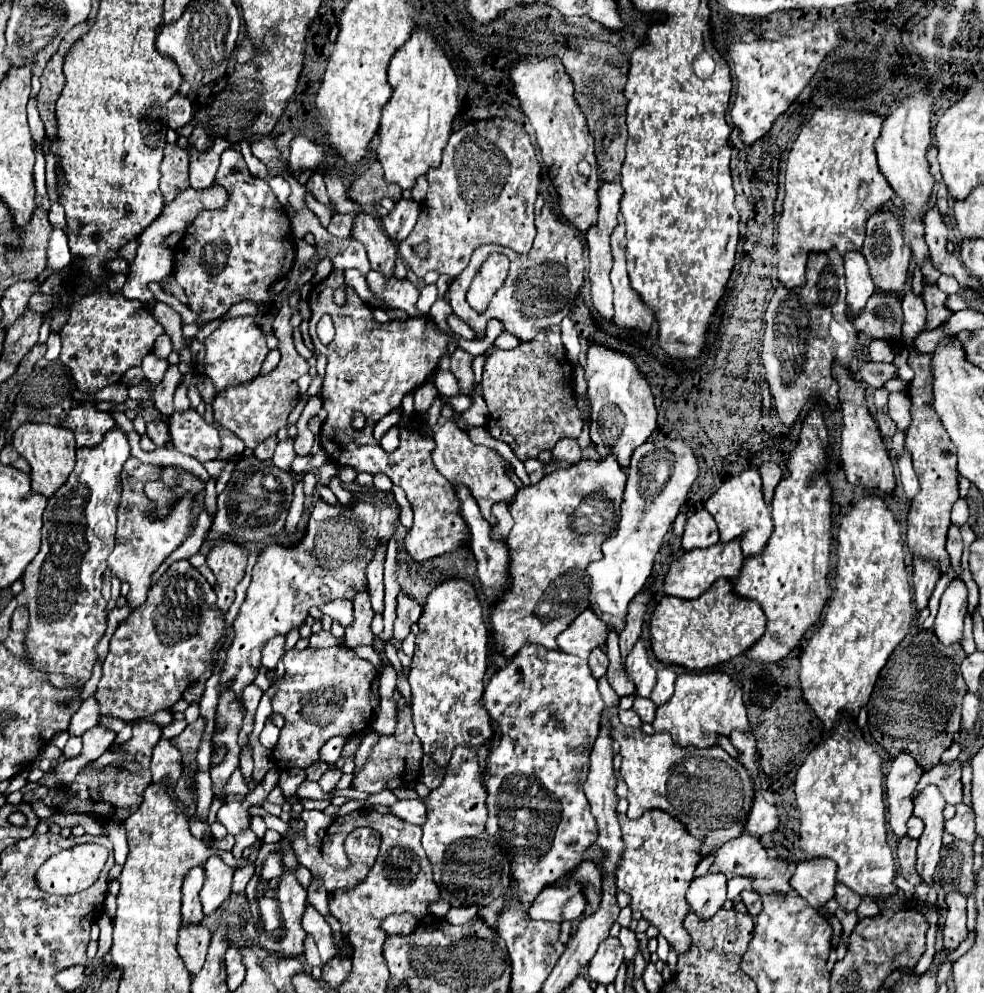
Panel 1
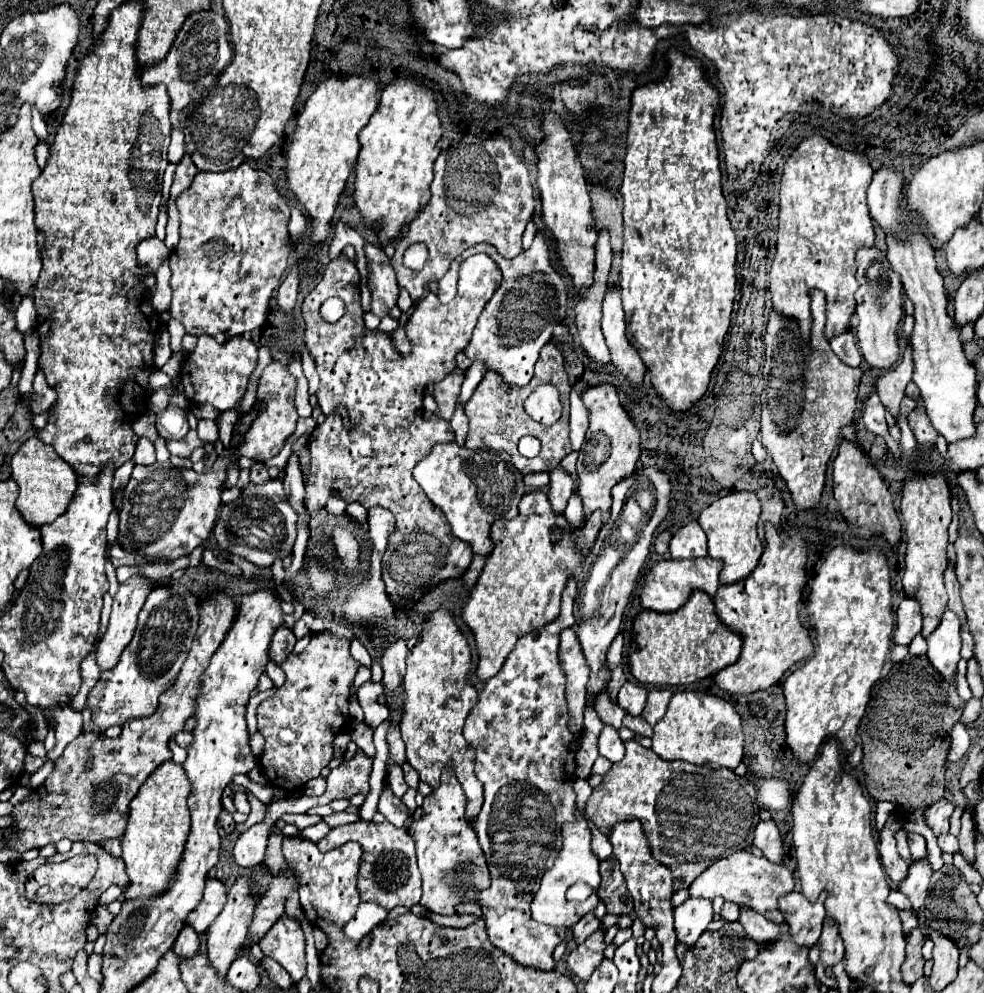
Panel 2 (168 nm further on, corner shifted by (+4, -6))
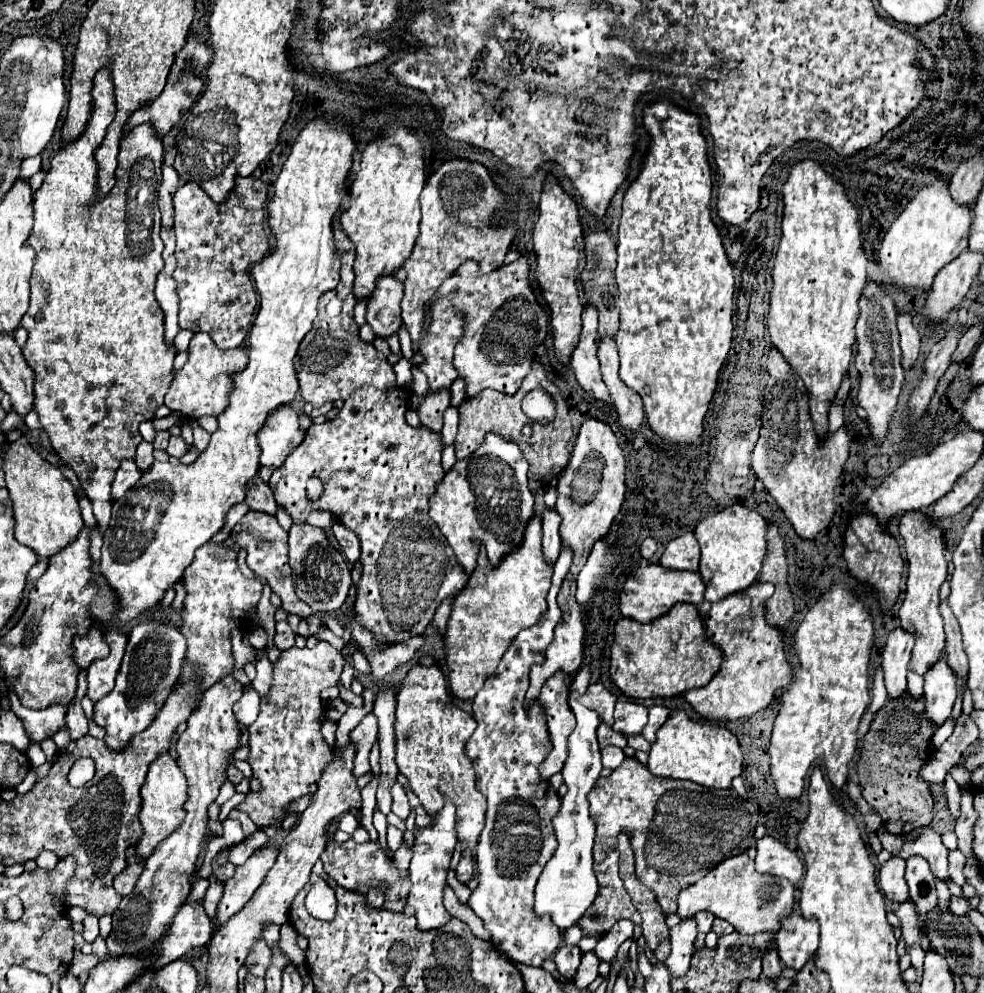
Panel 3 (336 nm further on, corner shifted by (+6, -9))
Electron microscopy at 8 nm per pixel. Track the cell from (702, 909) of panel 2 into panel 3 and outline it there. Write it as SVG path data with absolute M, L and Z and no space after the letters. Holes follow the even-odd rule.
M695 917L681 919L679 925L671 927L671 953L665 959L665 965L669 967L673 977L681 977L687 973L693 951L695 951L695 937L697 937L697 921Z

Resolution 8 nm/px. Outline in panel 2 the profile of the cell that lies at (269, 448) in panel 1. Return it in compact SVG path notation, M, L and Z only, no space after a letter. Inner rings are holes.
M257 462L253 468L251 468L251 482L253 484L265 484L269 480L269 472L267 472L267 466L263 462Z

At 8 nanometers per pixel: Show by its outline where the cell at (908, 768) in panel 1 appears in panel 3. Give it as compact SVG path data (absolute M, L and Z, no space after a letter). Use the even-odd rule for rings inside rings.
M891 857L879 869L879 887L883 889L885 897L891 901L905 901L909 897L907 883L905 883L905 859Z

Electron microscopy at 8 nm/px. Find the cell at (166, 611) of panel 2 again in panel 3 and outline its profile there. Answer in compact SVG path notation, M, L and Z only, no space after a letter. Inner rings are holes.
M141 621L133 627L121 669L115 679L115 689L101 697L93 707L93 721L107 731L103 739L107 747L117 751L119 747L125 747L135 733L151 725L155 713L161 709L161 703L167 699L179 679L185 651L187 641L177 625Z

